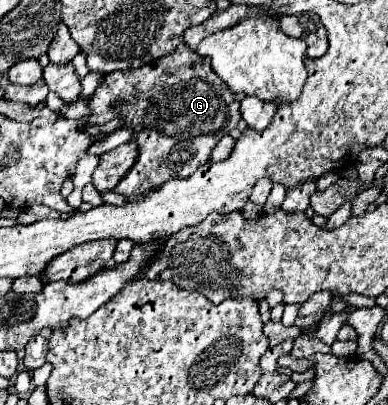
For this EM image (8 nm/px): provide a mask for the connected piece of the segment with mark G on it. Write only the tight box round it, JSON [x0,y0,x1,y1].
[84,45,242,201]

